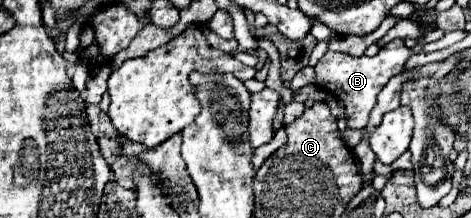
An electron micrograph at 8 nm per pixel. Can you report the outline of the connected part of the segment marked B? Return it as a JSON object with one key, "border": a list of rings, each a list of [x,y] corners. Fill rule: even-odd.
{"border":[[[392,40],[386,46],[380,48],[380,52],[374,58],[368,56],[348,56],[342,52],[326,52],[320,62],[316,64],[316,84],[326,88],[328,92],[334,92],[346,106],[344,118],[350,130],[362,130],[368,124],[370,112],[376,104],[376,96],[380,88],[396,74],[400,68],[404,68],[406,60],[412,56],[412,48],[404,44],[404,40]]]}

